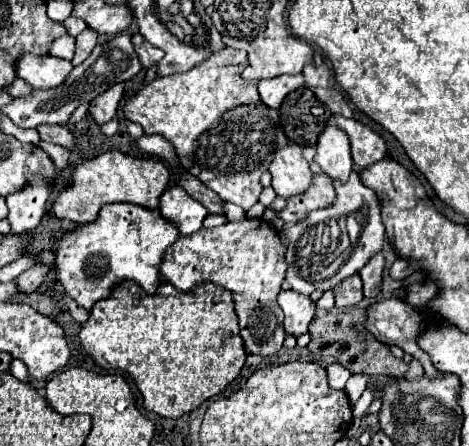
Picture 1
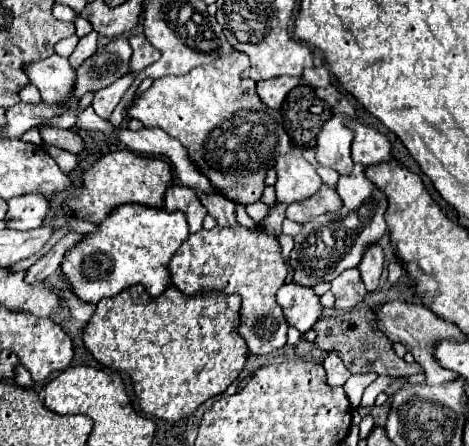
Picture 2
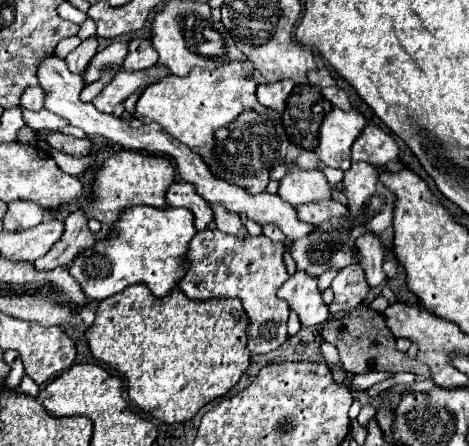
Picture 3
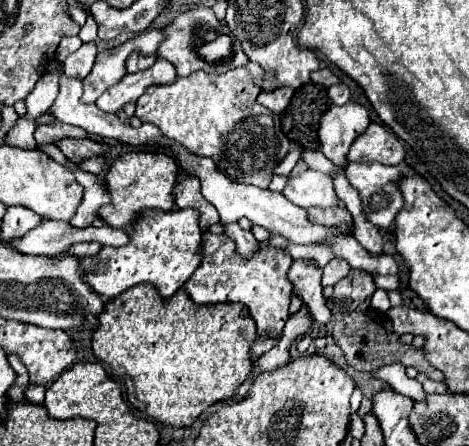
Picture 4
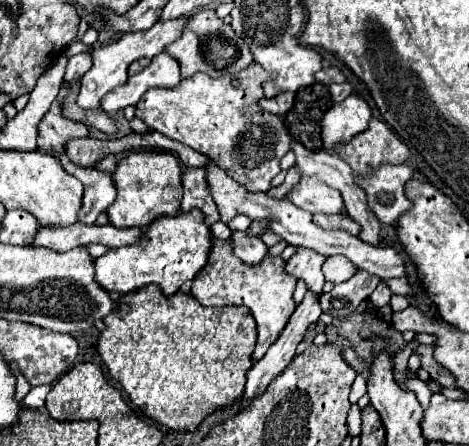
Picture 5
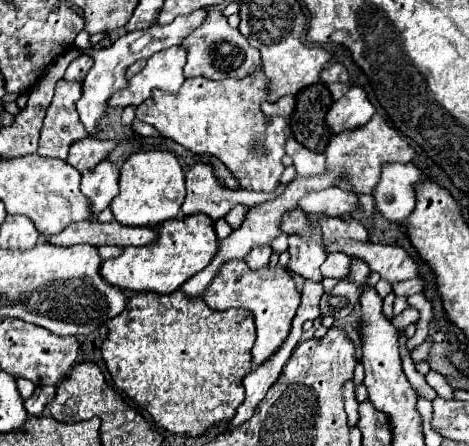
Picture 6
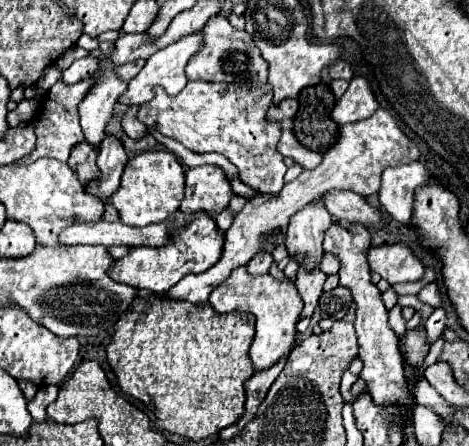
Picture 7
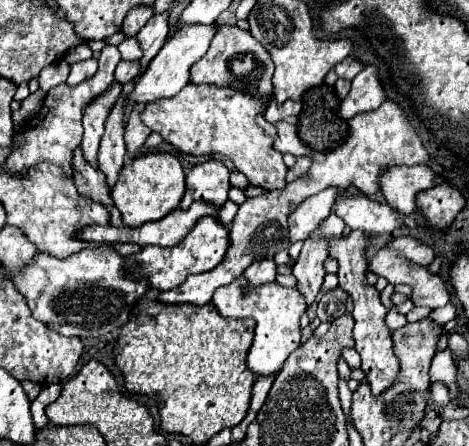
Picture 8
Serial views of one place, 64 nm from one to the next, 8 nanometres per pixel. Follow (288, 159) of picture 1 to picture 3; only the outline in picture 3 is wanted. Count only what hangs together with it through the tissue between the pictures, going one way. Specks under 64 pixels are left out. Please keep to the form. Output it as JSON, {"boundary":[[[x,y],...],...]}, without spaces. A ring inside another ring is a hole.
{"boundary":[[[296,164],[280,182],[280,196],[288,200],[292,206],[328,200],[332,198],[332,188],[326,176],[320,170],[300,170]]]}

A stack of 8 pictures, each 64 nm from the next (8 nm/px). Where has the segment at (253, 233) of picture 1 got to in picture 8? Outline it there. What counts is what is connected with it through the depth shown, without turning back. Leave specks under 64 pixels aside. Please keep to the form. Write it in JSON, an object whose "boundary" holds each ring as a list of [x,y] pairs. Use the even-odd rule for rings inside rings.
{"boundary":[[[244,276],[214,292],[214,306],[222,316],[252,318],[256,320],[256,338],[248,352],[248,368],[256,376],[276,376],[286,358],[300,346],[300,318],[306,312],[306,300],[296,288],[284,288],[280,284],[264,284],[256,292],[244,292]],[[238,292],[242,292],[238,296]]]}

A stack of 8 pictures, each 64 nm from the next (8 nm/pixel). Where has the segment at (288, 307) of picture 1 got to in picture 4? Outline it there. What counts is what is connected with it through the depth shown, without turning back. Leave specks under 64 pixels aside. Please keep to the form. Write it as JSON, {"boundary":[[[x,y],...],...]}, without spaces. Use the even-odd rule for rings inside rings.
{"boundary":[[[294,260],[288,270],[288,280],[294,284],[294,294],[302,296],[302,302],[310,308],[318,324],[328,324],[332,312],[324,304],[322,296],[322,270],[314,260]]]}

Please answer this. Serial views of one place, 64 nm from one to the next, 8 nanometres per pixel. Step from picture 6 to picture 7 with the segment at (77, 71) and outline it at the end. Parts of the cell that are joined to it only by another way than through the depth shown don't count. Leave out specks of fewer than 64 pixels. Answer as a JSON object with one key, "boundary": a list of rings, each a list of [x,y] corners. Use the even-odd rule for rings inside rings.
{"boundary":[[[96,56],[80,58],[80,60],[76,60],[68,70],[64,70],[62,82],[64,82],[64,84],[76,84],[76,82],[80,82],[80,80],[88,80],[96,68],[98,68],[98,58],[96,58]]]}

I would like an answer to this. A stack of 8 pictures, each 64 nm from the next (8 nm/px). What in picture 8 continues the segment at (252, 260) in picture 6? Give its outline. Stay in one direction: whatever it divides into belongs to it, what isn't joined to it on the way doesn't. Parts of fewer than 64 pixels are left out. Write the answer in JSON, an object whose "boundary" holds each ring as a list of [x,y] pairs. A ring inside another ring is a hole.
{"boundary":[[[262,260],[260,264],[252,264],[252,268],[248,268],[244,272],[244,278],[246,278],[246,290],[254,290],[262,284],[276,282],[276,264],[274,264],[274,260]]]}

